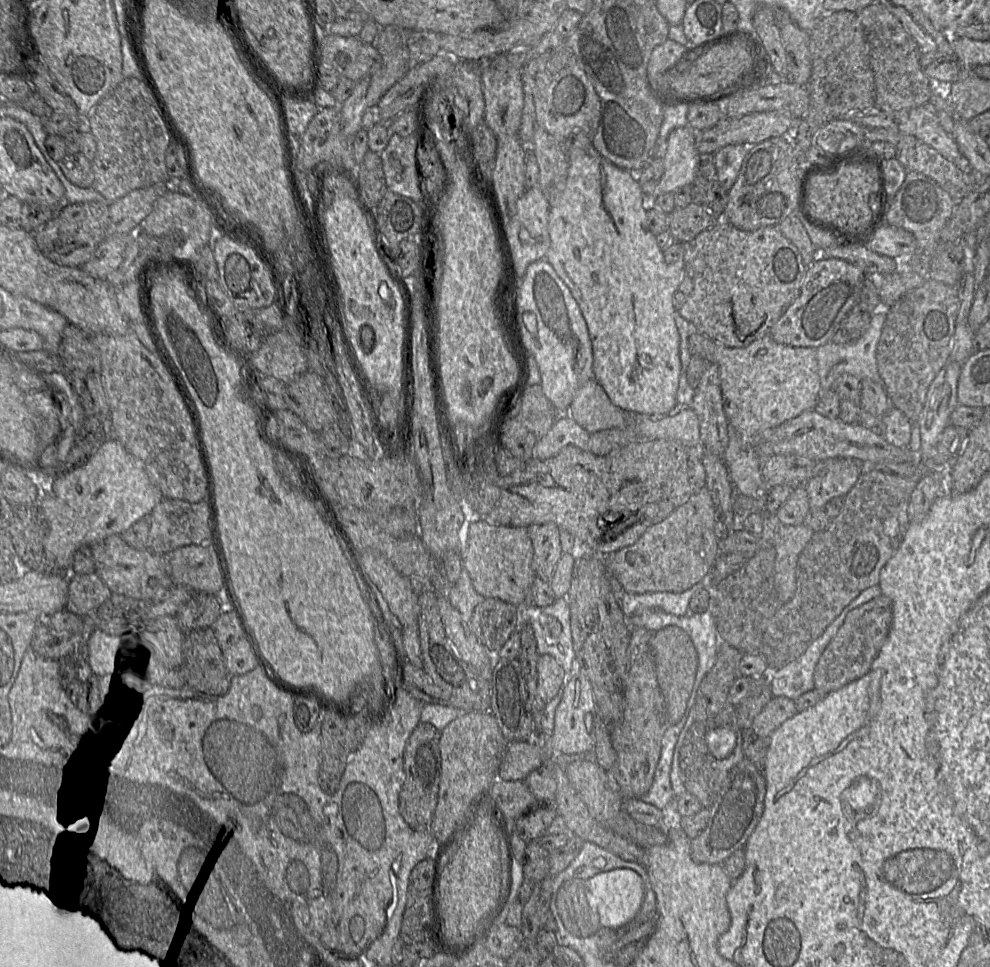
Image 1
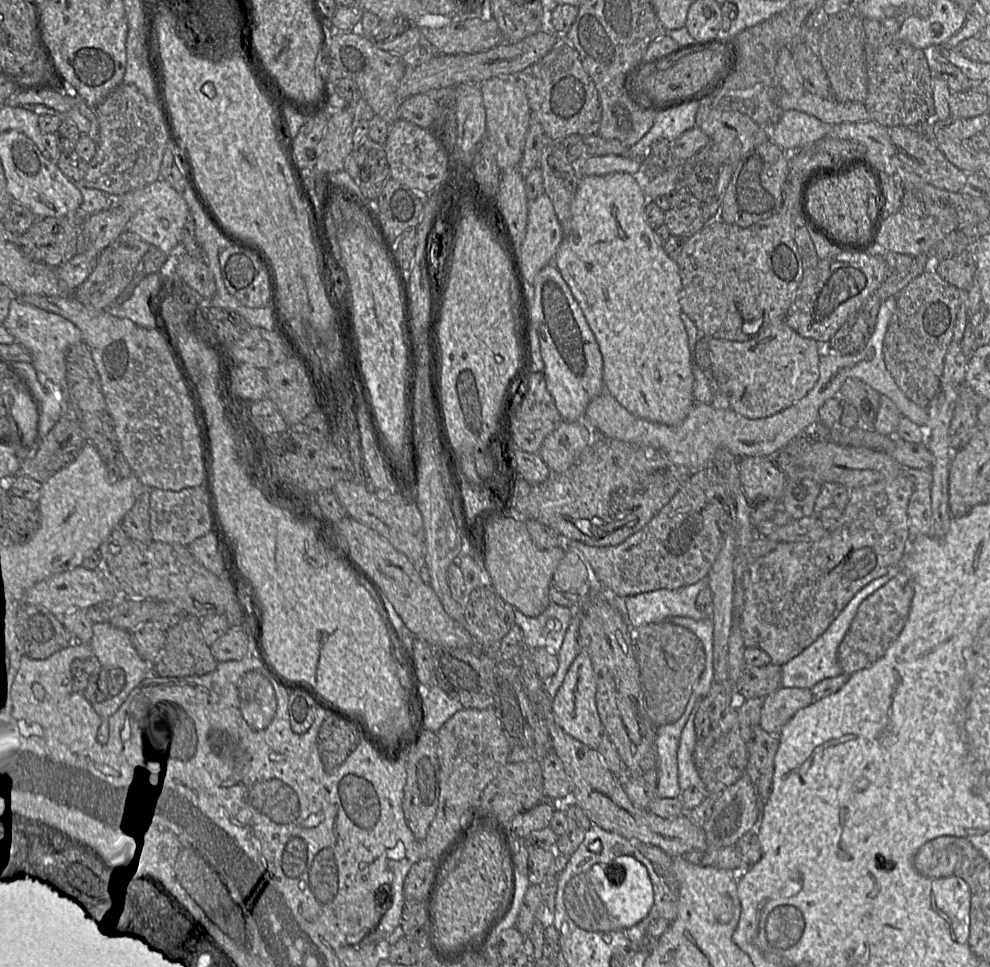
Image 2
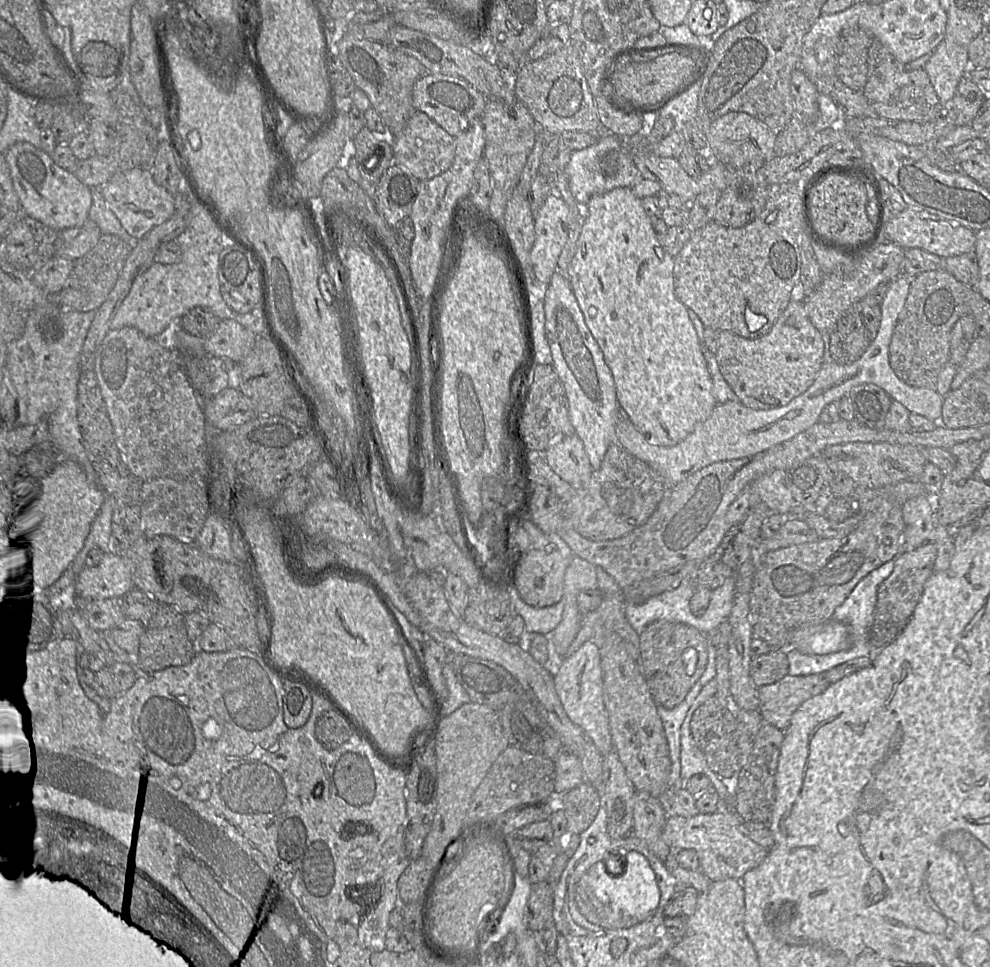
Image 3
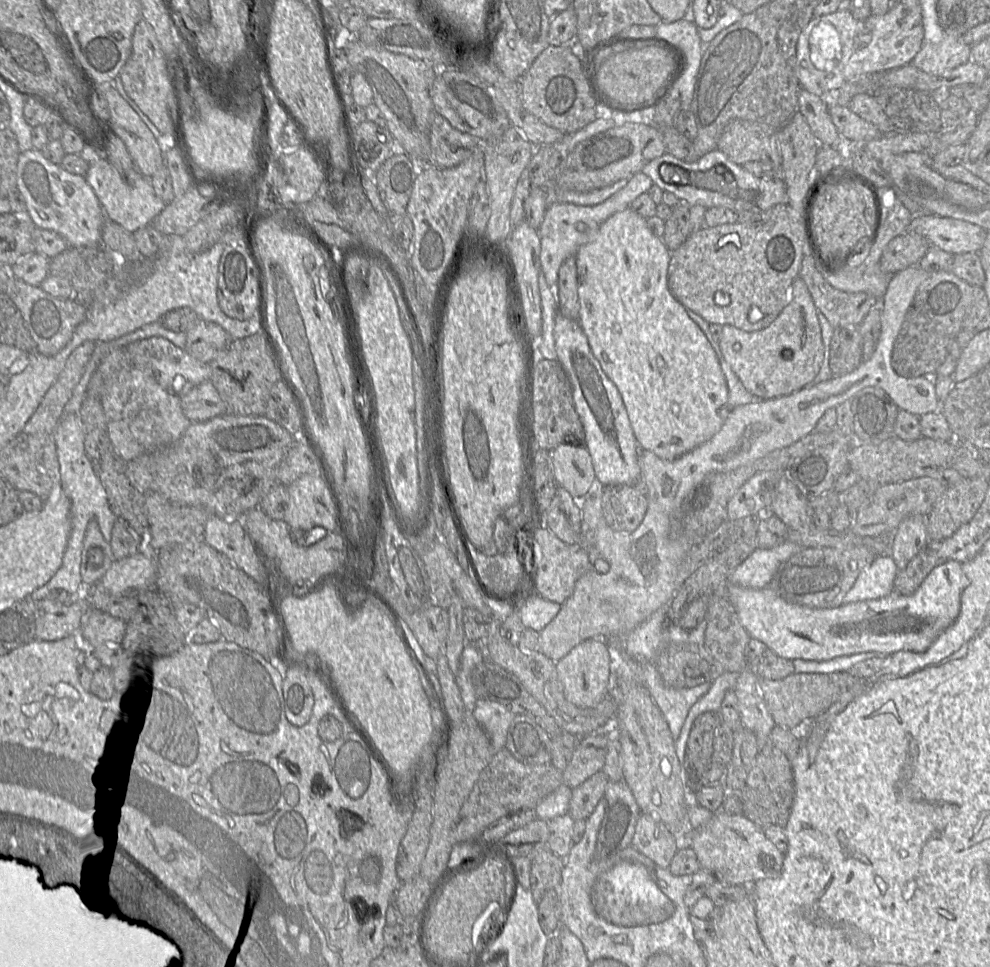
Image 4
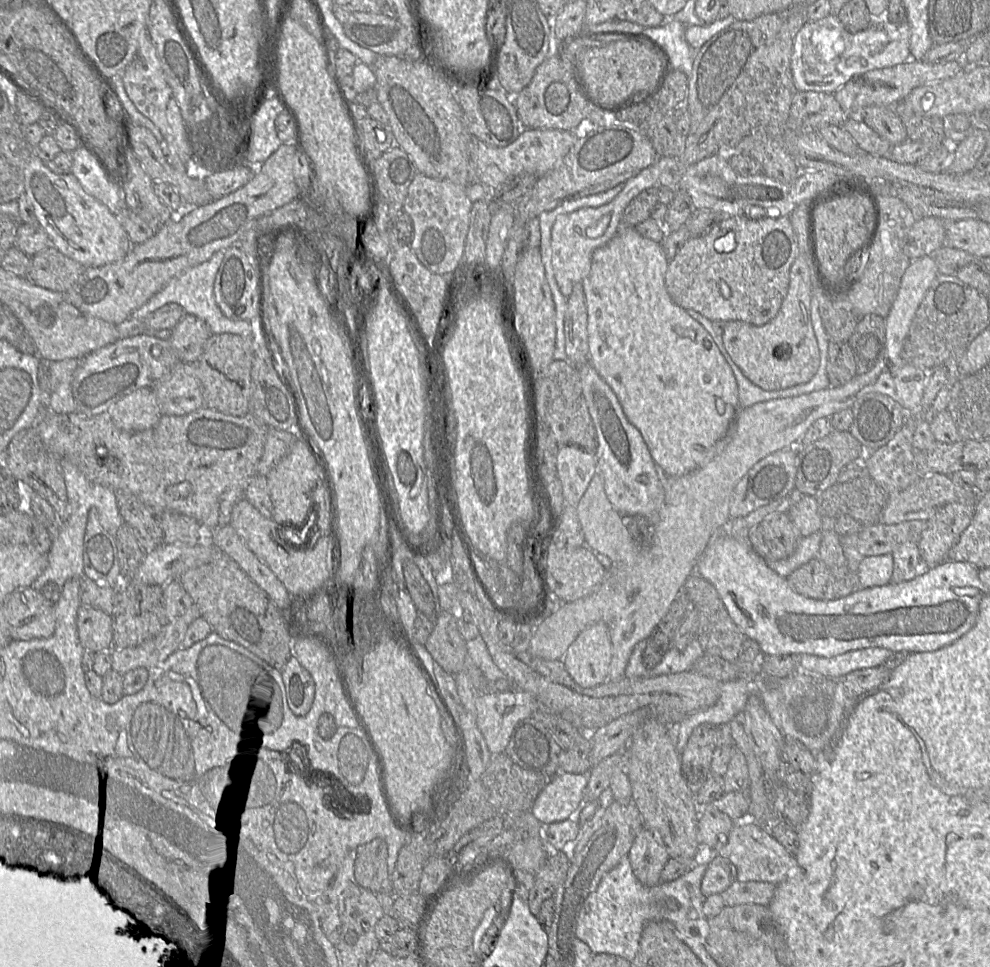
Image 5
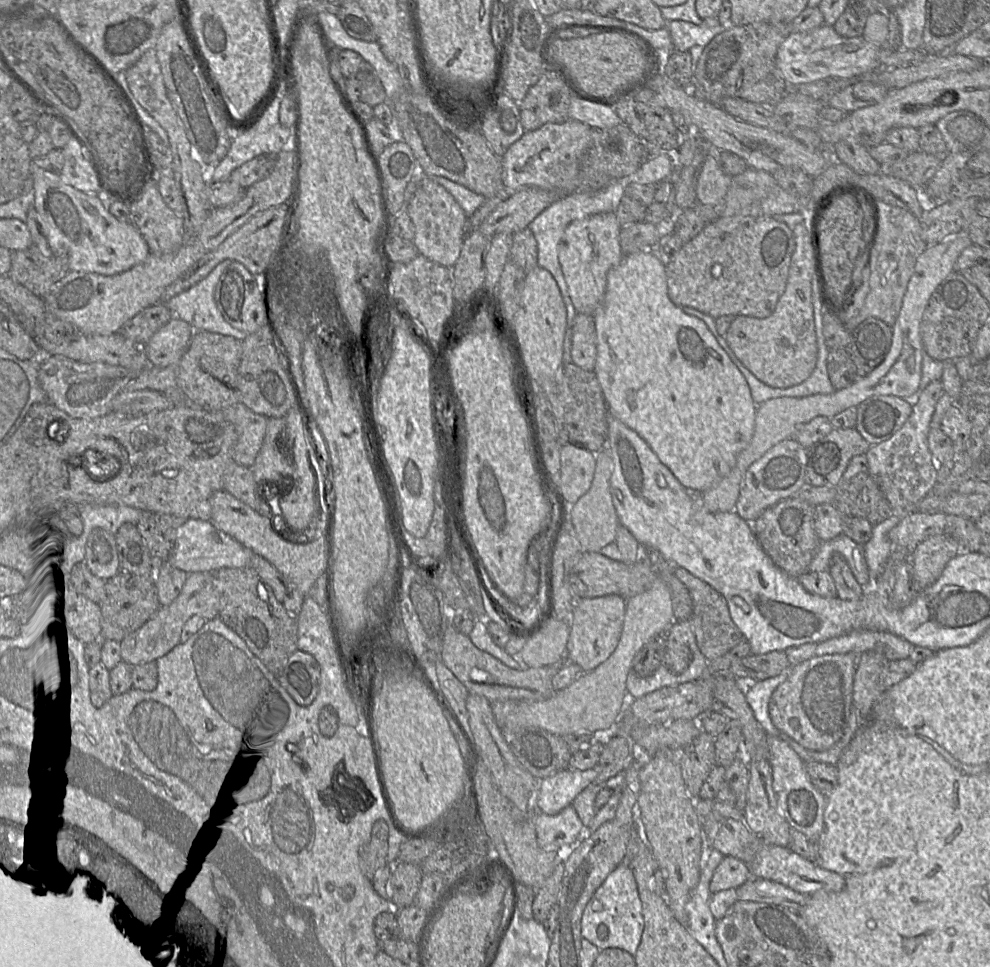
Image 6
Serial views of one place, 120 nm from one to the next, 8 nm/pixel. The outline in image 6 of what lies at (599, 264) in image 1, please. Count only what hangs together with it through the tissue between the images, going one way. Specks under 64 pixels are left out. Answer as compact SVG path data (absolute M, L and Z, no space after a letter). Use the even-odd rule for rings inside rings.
M642 250L624 255L621 262L607 273L606 290L601 305L593 314L596 331L596 361L593 372L602 389L609 414L634 430L672 472L682 486L703 492L726 477L736 463L738 454L750 443L755 427L757 405L754 403L749 385L729 356L719 345L706 324L675 306L668 296L666 266L653 250Z

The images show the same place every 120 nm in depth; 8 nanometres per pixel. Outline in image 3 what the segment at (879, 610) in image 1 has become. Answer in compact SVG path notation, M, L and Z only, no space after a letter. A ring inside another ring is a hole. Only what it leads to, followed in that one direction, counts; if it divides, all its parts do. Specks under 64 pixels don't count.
M927 541L913 551L902 552L896 557L892 573L878 586L873 616L864 632L864 639L867 640L864 643L868 643L871 649L867 657L875 656L903 631L922 596L925 582L934 571L936 558L937 545L932 541Z

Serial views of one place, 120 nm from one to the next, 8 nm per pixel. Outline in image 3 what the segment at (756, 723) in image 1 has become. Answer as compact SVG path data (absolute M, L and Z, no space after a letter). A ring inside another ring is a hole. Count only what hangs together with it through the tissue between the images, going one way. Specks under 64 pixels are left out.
M786 675L781 680L757 689L759 712L765 724L784 731L792 715L807 700L821 694L828 682L823 675Z

